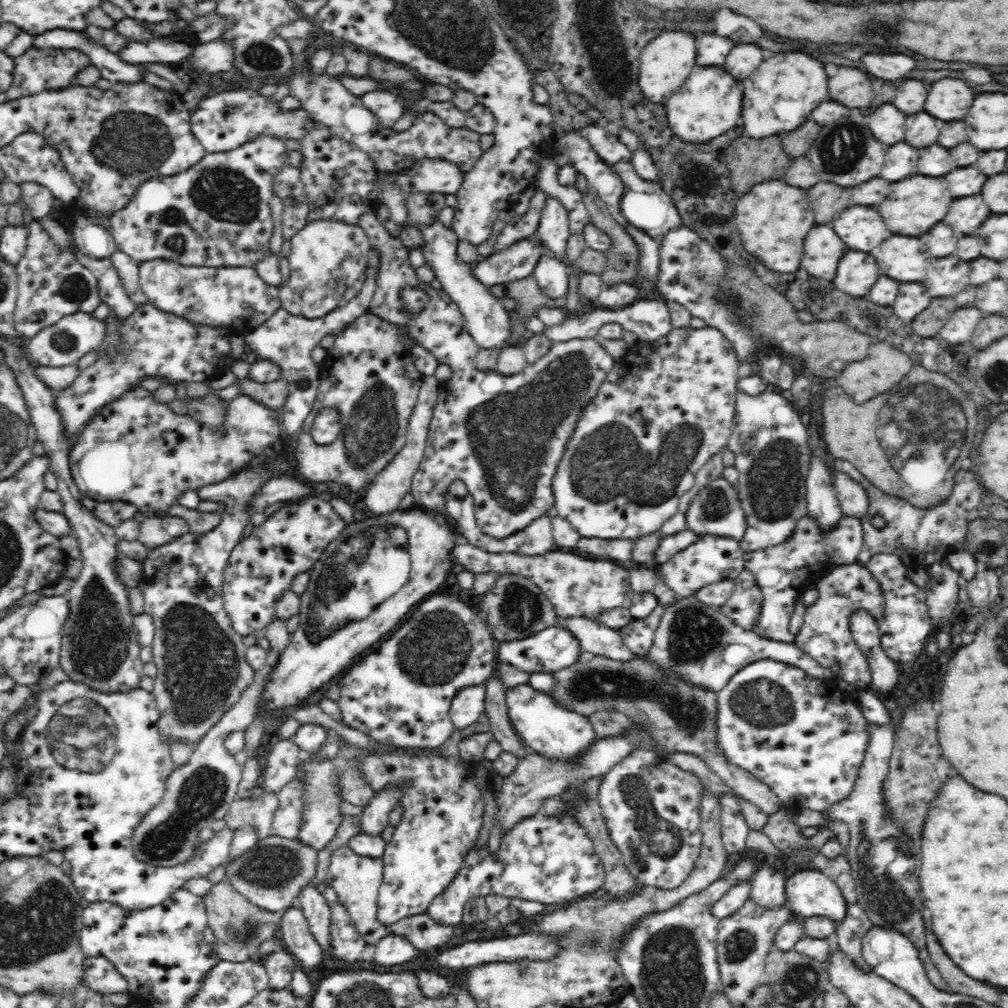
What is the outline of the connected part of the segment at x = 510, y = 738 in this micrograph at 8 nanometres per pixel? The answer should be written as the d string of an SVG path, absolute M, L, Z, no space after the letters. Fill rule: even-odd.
M494 672L486 682L486 692L484 692L484 710L491 724L491 732L494 733L495 739L500 743L504 751L515 754L522 759L526 755L534 752L522 743L518 733L514 731L510 717L507 711L506 691L502 679Z

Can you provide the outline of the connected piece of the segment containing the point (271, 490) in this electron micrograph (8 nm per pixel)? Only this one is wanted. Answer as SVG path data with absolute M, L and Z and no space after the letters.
M290 476L270 479L269 483L262 486L262 492L258 492L252 498L250 513L262 512L264 508L276 502L287 502L289 504L304 500L304 497L309 497L311 492L306 484Z

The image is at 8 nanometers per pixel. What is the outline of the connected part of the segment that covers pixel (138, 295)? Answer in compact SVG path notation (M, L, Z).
M119 249L114 250L110 259L132 302L137 305L148 302L149 299L143 294L139 283L139 263Z

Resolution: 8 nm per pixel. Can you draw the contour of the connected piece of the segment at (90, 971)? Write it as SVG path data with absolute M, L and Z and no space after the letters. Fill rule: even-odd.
M104 955L87 957L83 966L87 985L92 991L105 996L127 990L127 980Z

